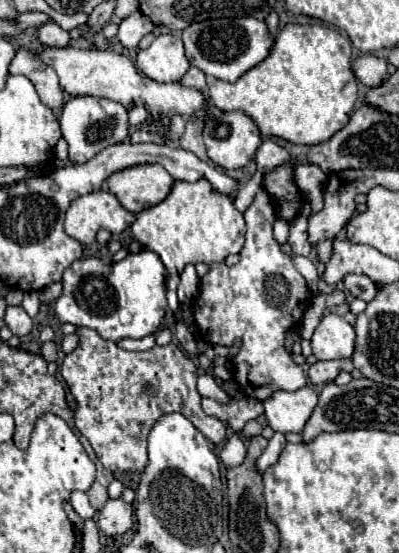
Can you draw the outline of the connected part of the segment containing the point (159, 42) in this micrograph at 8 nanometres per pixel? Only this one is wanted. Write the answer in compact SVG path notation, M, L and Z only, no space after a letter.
M157 36L149 48L139 50L137 68L155 82L179 82L189 70L181 36Z

